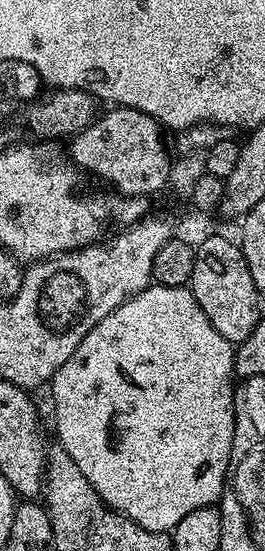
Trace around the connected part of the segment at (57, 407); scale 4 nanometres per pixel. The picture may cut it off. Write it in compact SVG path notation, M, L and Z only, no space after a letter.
M151 283L143 292L135 292L130 299L118 307L108 318L104 318L76 346L72 358L60 366L60 370L49 385L54 395L54 428L58 431L57 443L80 466L80 474L88 478L92 490L109 508L127 516L132 522L144 526L144 530L169 533L186 514L201 507L217 505L222 499L222 488L226 485L226 471L230 465L230 451L234 437L234 390L236 373L234 370L235 345L230 344L208 322L200 302L191 294L189 287L164 286Z

